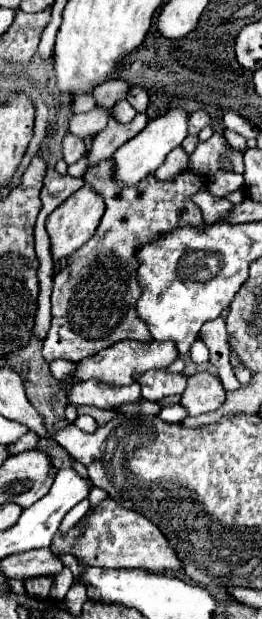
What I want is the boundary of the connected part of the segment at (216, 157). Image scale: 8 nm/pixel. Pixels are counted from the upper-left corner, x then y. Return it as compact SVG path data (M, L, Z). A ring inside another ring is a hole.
M214 133L208 141L198 143L198 147L194 149L194 153L190 155L188 169L194 171L194 173L198 173L198 175L208 177L208 175L214 175L220 169L220 165L222 165L224 159L230 161L230 165L232 165L232 169L236 173L244 171L242 155L234 147L230 147L220 133Z

